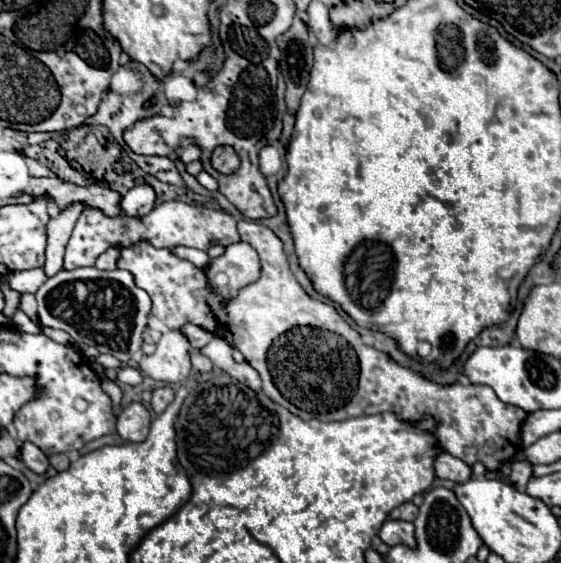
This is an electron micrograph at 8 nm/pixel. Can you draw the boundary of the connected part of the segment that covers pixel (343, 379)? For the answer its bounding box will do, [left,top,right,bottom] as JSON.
[117,217,527,470]

